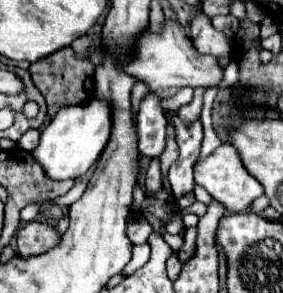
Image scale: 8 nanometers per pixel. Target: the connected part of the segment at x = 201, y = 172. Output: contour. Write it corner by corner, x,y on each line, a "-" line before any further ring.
223,143
215,153
211,153
205,161
195,165
195,181
207,189
207,193
219,201
229,213
243,213
251,207
251,203
263,195
263,187
259,181
243,167
237,149
229,143

